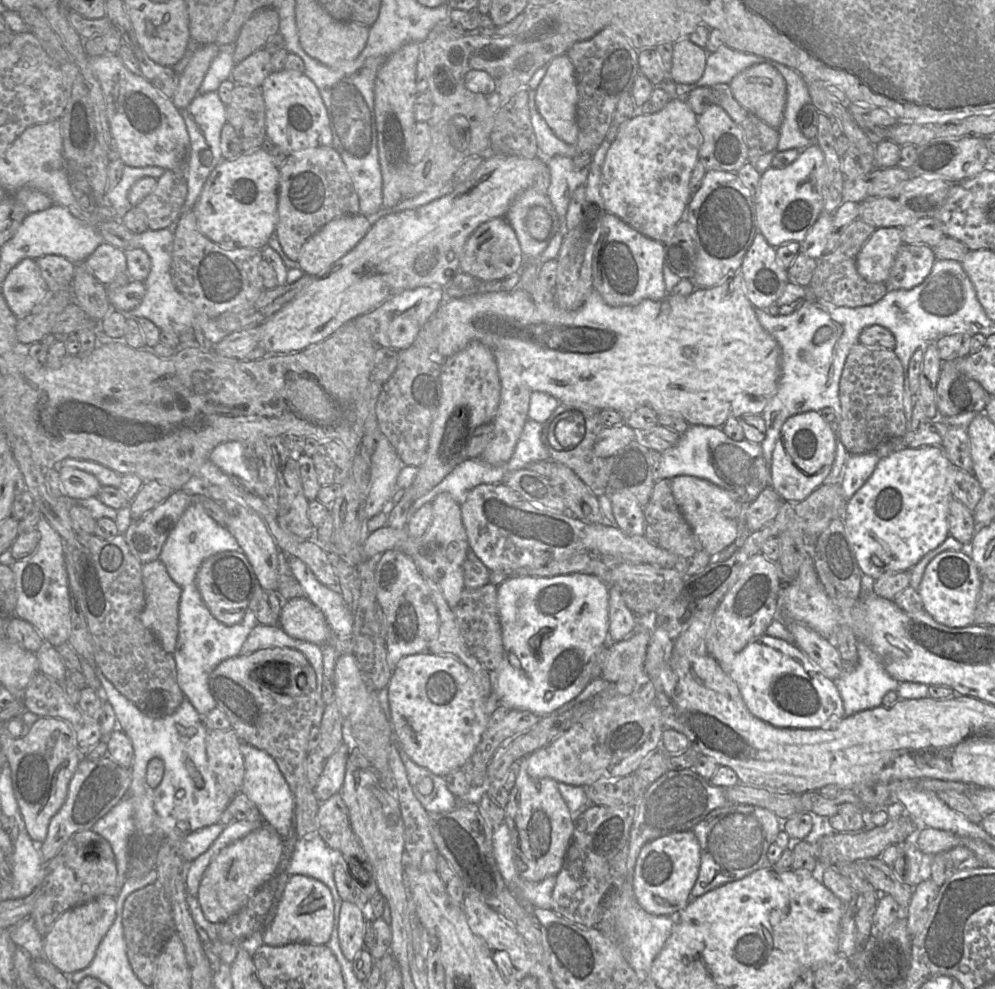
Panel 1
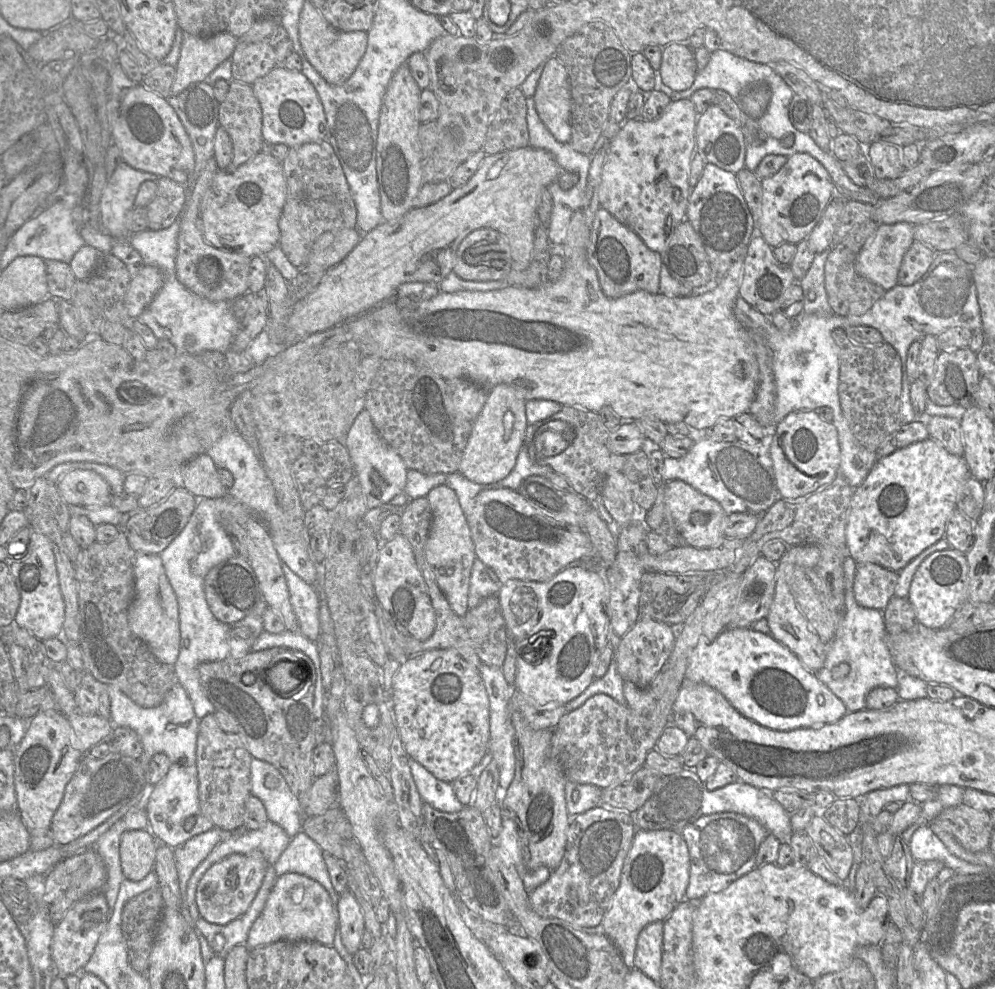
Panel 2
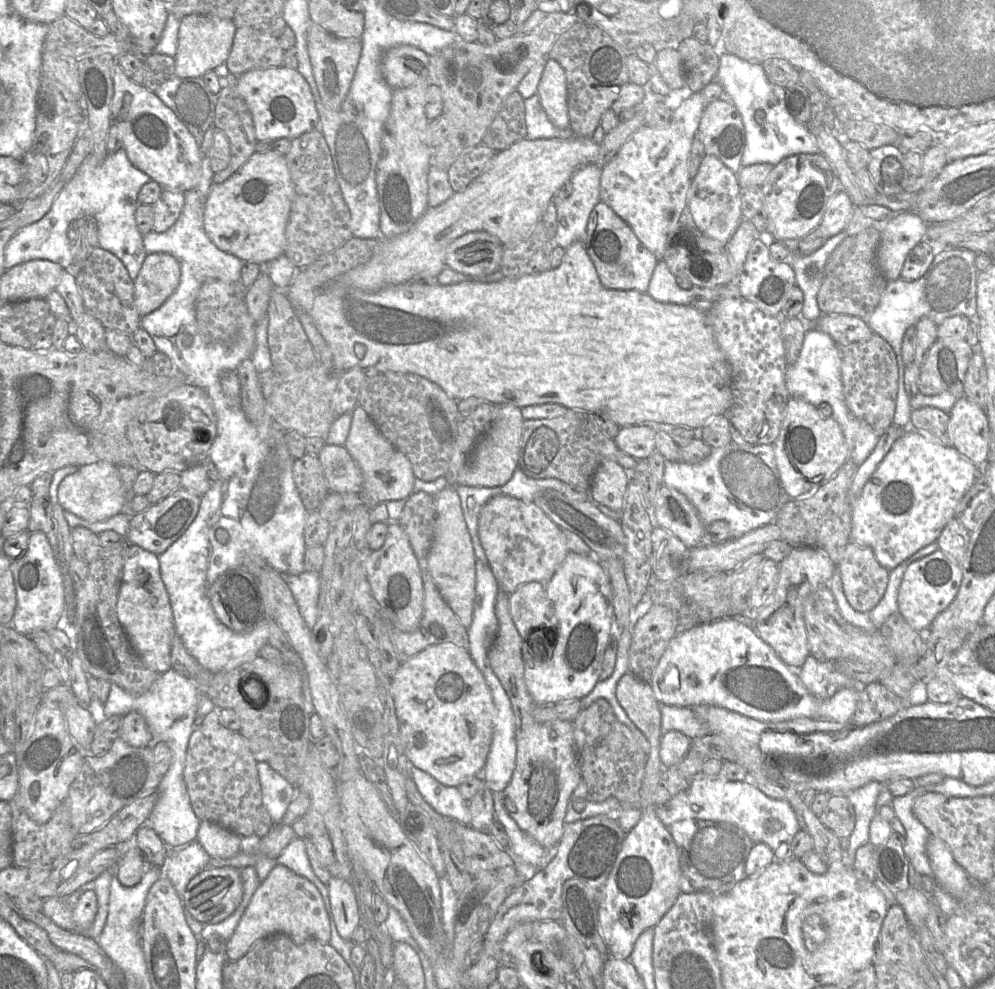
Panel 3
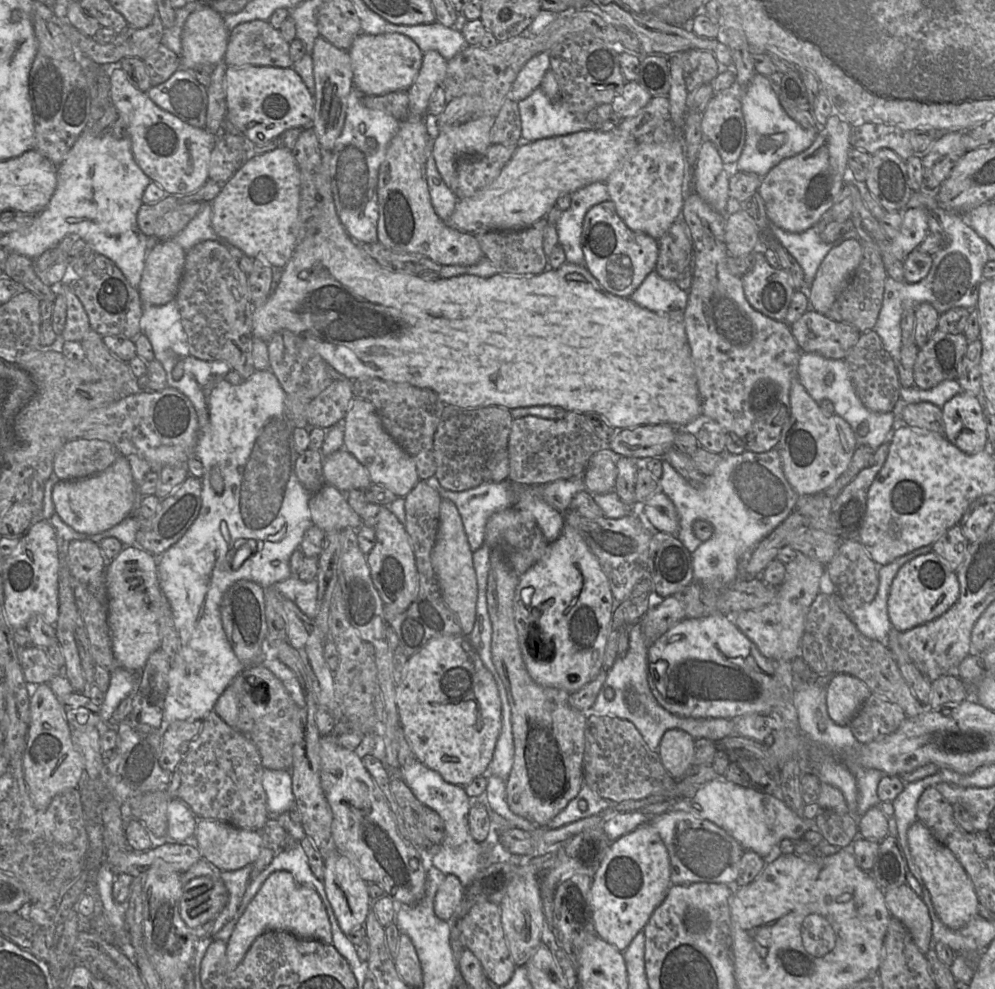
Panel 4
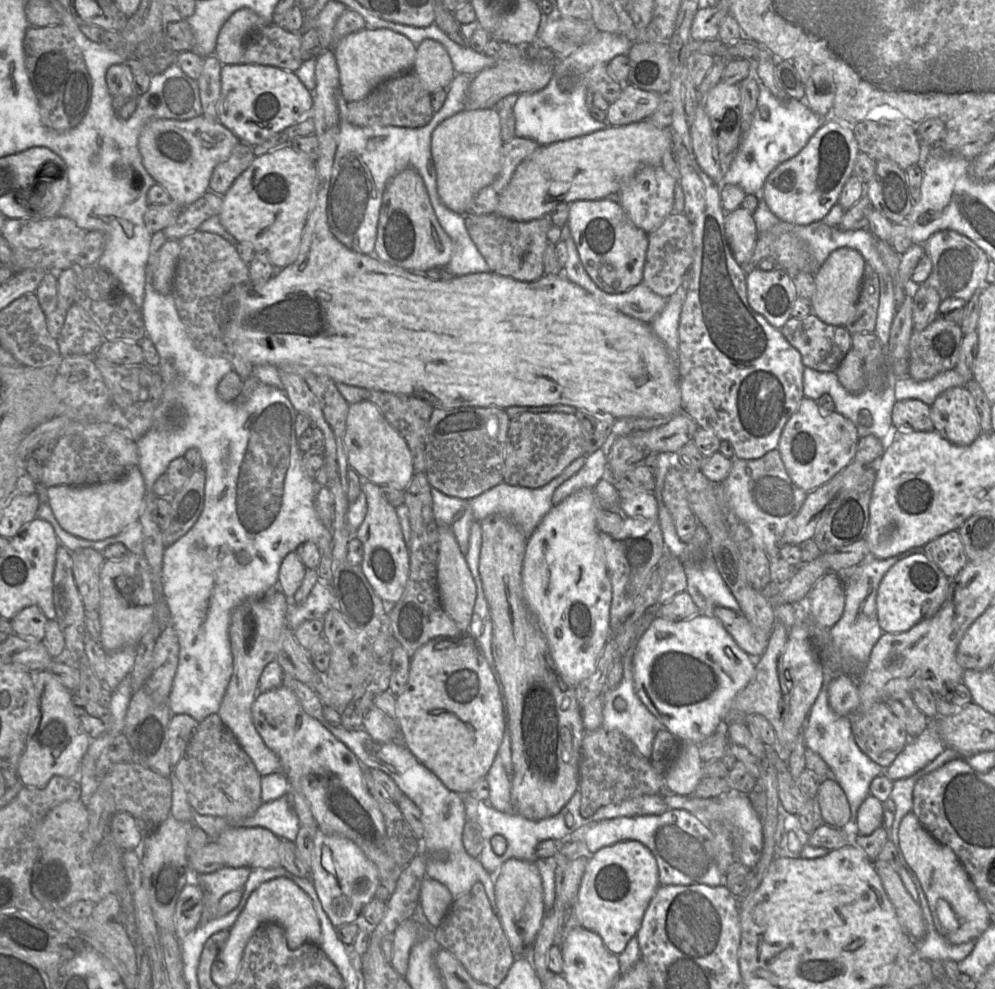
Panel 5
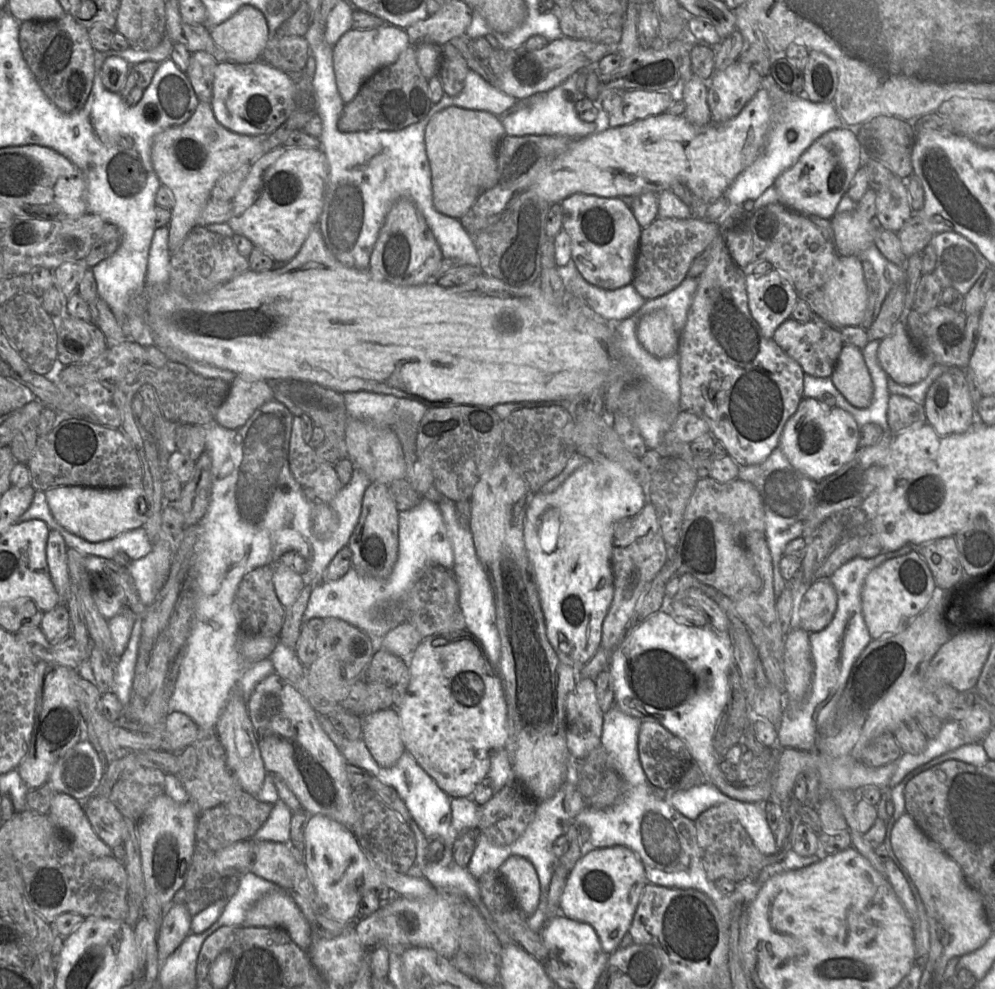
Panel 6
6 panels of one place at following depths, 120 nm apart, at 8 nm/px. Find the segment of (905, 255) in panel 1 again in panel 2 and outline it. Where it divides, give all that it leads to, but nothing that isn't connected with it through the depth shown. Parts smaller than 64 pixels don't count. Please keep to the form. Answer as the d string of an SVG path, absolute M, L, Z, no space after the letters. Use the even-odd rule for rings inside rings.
M914 241L902 259L898 271L898 284L909 286L921 279L929 269L935 255L935 251L929 246Z

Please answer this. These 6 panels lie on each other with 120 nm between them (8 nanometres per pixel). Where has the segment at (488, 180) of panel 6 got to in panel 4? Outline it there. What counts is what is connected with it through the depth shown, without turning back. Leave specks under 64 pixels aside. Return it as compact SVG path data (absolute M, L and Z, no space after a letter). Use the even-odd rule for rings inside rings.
M496 117L471 119L452 128L444 128L433 143L433 155L443 181L455 194L456 162L461 156L484 154L492 144L490 132Z

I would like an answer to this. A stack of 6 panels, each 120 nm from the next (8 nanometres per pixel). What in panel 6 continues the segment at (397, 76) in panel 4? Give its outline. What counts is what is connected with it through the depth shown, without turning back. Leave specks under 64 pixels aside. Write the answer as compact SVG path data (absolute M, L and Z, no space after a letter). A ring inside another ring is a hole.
M389 24L366 30L352 28L344 33L333 47L335 80L343 102L346 104L352 101L370 76L380 68L394 63L410 45L406 31Z

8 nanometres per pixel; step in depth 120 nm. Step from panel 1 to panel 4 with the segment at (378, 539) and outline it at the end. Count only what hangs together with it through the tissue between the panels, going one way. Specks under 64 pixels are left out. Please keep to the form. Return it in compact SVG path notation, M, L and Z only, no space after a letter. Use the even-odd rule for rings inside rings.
M441 498L439 511L438 533L431 552L432 566L445 603L457 616L462 634L468 636L474 627L478 595L473 552L456 505L448 499Z

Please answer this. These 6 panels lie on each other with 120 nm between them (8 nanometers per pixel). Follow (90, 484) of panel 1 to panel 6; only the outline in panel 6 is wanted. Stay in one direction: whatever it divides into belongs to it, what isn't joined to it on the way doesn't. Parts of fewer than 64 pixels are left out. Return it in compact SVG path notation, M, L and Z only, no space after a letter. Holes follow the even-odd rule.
M143 484L123 486L119 488L88 488L76 486L59 486L45 491L47 503L55 520L72 534L89 542L101 542L116 536L143 527L147 516L138 510L138 500L144 497Z

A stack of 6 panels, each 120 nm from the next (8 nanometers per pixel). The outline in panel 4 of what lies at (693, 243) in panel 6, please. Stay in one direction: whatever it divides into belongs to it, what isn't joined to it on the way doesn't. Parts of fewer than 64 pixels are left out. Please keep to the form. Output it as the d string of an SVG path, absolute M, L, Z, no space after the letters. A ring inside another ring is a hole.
M683 219L675 221L659 238L655 271L666 280L676 281L686 269L692 269L692 242Z

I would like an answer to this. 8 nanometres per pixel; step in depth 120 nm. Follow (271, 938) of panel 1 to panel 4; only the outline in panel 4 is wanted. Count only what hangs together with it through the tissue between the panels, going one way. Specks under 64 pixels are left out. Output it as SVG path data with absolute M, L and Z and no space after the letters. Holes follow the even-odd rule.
M285 870L273 872L262 884L237 921L226 942L227 970L234 970L241 963L253 942L268 930L286 931L303 940L319 940L332 944L331 925L317 891L296 881Z

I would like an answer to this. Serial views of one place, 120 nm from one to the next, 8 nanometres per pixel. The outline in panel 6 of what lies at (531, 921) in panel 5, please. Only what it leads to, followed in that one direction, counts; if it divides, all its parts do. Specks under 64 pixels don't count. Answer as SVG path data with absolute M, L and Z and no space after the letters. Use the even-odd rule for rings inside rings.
M511 856L499 872L519 909L528 917L534 914L542 891L533 864L521 856Z

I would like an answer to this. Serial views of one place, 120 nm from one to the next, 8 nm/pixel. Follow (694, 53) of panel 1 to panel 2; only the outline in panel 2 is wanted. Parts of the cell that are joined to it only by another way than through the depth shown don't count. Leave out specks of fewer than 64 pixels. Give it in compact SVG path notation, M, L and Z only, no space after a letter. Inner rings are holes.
M669 43L663 47L659 72L662 82L673 91L690 88L697 73L692 48L687 43Z

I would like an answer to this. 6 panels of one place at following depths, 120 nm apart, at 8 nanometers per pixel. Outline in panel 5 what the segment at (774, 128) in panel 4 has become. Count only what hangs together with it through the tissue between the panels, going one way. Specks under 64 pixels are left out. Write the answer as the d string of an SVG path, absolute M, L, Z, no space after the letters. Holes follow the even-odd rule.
M759 77L755 80L759 87L757 108L749 129L742 135L721 184L738 185L746 194L761 194L768 175L778 165L797 155L826 120L814 113L805 100L789 98L786 102L780 102Z

